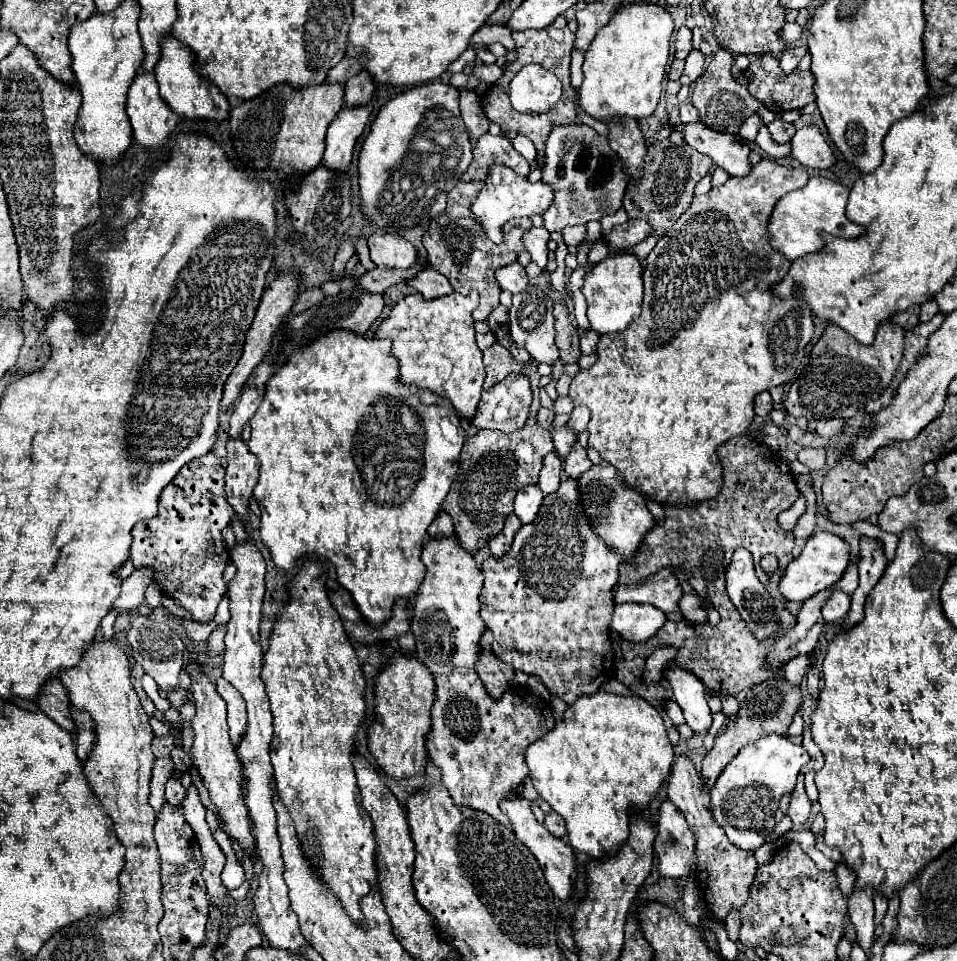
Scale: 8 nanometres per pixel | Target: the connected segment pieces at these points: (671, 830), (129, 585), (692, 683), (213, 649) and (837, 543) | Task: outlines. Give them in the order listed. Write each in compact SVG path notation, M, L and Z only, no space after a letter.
M672 801L660 805L656 829L658 837L654 841L654 853L660 861L660 875L680 877L696 871L696 837Z
M152 567L134 569L134 573L122 581L122 591L116 599L118 613L122 613L124 609L136 609L144 601L144 591L152 581Z
M680 667L668 669L666 679L674 691L676 703L684 711L684 719L690 729L696 733L706 733L712 725L712 713L706 703L706 691L702 681Z
M218 627L218 629L210 635L210 639L208 639L208 653L210 653L210 655L222 653L222 649L224 649L224 633L226 633L226 627Z
M816 531L808 537L800 557L796 557L788 565L788 569L786 569L786 573L780 581L780 591L788 601L804 603L806 599L810 599L818 591L824 591L824 589L836 585L842 579L848 565L850 565L850 547L848 547L848 543L842 537L834 535L834 533Z

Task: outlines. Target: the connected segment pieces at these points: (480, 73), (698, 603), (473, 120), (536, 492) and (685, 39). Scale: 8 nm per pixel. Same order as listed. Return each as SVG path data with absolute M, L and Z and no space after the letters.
M476 65L474 67L474 75L480 79L480 81L484 81L484 83L496 83L500 77L502 77L502 73L504 73L504 69L502 67L498 67L498 65Z
M688 593L680 599L678 603L680 613L686 621L690 623L706 623L706 607L704 607L704 599L696 593Z
M462 89L460 91L460 111L462 111L464 125L468 129L468 135L472 139L472 145L474 145L480 139L480 135L484 135L488 131L488 125L490 125L484 111L480 109L478 95L472 93L472 91Z
M528 485L528 487L522 487L518 493L516 493L516 499L514 499L514 513L518 515L518 519L522 523L532 523L538 509L540 509L540 503L542 503L542 491L540 487L536 485Z
M680 27L674 35L674 47L676 47L676 57L686 59L688 53L692 51L692 31L688 27Z

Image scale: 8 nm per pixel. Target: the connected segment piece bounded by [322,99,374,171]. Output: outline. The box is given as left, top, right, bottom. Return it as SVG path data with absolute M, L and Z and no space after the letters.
M374 99L368 103L368 107L344 107L336 119L328 125L328 135L326 135L326 151L324 151L324 165L336 171L346 171L352 155L354 155L354 145L358 137L364 133L370 113L374 109Z

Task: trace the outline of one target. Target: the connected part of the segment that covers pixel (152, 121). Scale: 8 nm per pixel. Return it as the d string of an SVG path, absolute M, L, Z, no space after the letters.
M140 71L128 91L128 117L132 135L140 145L160 147L168 141L170 131L180 117L162 101L154 71Z

